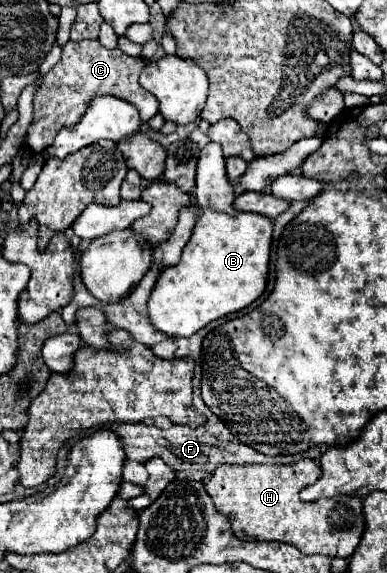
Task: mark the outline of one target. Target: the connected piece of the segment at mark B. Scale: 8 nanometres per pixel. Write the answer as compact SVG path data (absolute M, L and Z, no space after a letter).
M209 143L199 153L199 165L196 169L195 199L199 205L199 219L195 223L193 235L183 249L179 265L165 269L159 275L159 281L149 299L149 317L151 323L173 337L191 337L205 325L215 319L227 317L229 313L237 313L249 307L255 299L265 293L267 277L269 277L269 255L271 255L271 239L273 239L273 221L265 215L243 213L233 207L237 191L227 179L225 171L225 155L219 143Z

